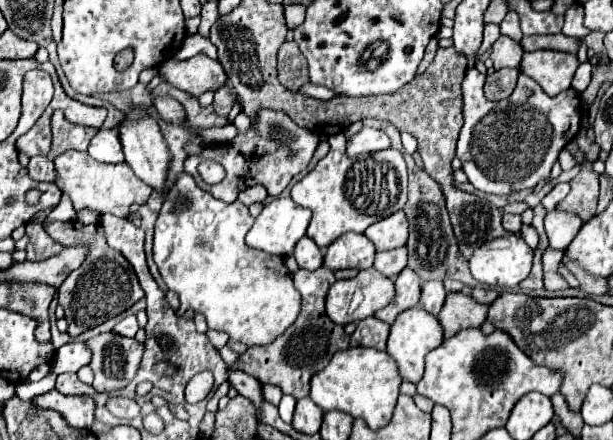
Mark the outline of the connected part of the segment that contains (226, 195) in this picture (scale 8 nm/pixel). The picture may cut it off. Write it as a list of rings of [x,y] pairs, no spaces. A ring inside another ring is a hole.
[[[263,108],[263,110],[259,110],[259,114],[255,116],[255,120],[251,120],[251,126],[249,126],[249,130],[247,130],[245,134],[237,134],[231,142],[221,144],[221,146],[205,146],[199,154],[187,156],[187,158],[185,158],[185,172],[195,178],[195,182],[201,186],[201,190],[207,190],[207,192],[213,194],[215,198],[219,198],[219,200],[231,204],[231,202],[237,200],[237,198],[235,198],[237,192],[235,192],[235,184],[229,184],[229,182],[225,182],[225,180],[239,180],[237,186],[241,188],[241,182],[245,180],[245,178],[243,178],[243,176],[245,176],[245,162],[249,162],[249,178],[253,178],[257,184],[265,186],[265,190],[267,190],[269,196],[279,196],[279,194],[285,190],[285,186],[291,182],[291,178],[297,176],[299,172],[303,172],[303,170],[307,168],[307,164],[309,164],[311,158],[313,158],[313,152],[315,152],[317,144],[319,144],[319,138],[317,138],[315,132],[303,130],[303,128],[297,126],[291,118],[287,118],[287,114],[283,114],[283,112],[275,112],[275,110]],[[269,118],[279,118],[279,124],[281,124],[287,132],[293,132],[293,134],[297,136],[297,140],[295,140],[293,144],[289,144],[289,146],[281,146],[281,144],[271,142],[271,140],[269,140],[269,122],[271,122]],[[209,158],[215,160],[215,162],[219,162],[219,164],[225,168],[225,172],[227,172],[227,176],[225,176],[225,180],[223,180],[221,184],[209,186],[209,184],[205,184],[205,182],[201,180],[201,176],[199,176],[199,172],[197,172],[197,166],[199,166],[203,160],[209,160]]]

